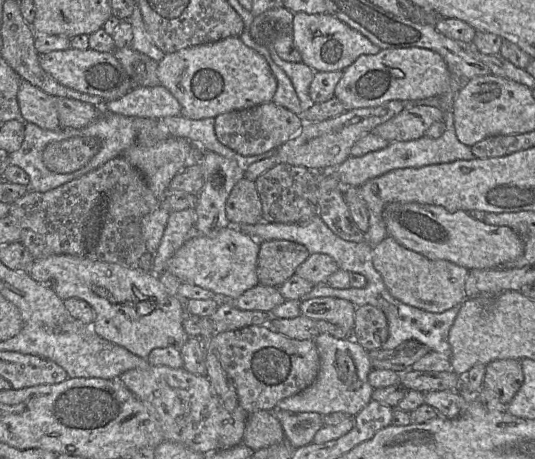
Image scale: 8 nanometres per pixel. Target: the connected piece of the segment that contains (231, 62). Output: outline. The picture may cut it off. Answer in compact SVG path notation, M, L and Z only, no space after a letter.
M237 36L167 53L158 62L157 76L160 85L179 101L181 116L193 120L273 102L277 90L277 80L267 60Z

